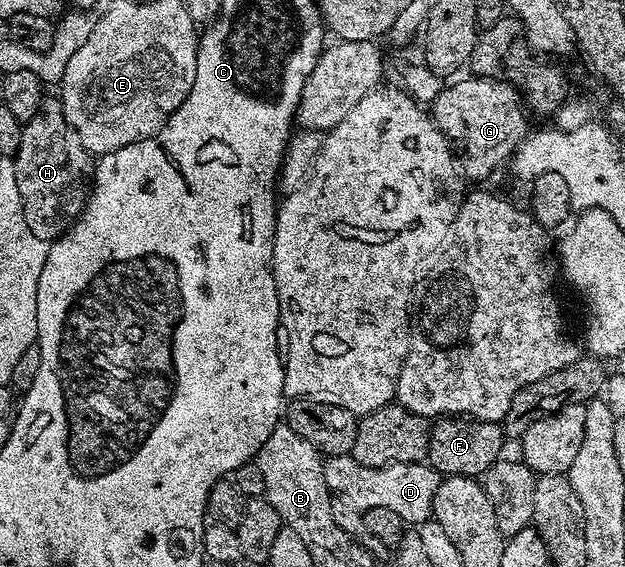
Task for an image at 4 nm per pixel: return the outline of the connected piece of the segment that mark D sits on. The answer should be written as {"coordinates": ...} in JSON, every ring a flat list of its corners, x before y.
{"coordinates":[[329,457,324,461,324,479,329,494,341,497,357,511,386,507,395,511,408,527,419,527,432,517,436,492,442,477,427,463,394,463,386,467,366,467,353,457]]}

